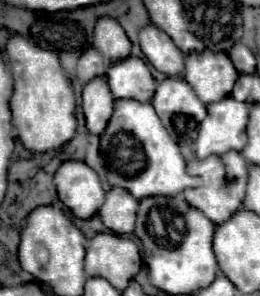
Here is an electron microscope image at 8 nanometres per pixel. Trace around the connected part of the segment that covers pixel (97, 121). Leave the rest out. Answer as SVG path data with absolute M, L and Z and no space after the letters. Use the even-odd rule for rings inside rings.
M104 76L90 80L82 90L82 110L86 116L86 126L92 134L102 134L108 118L112 116L112 92Z

